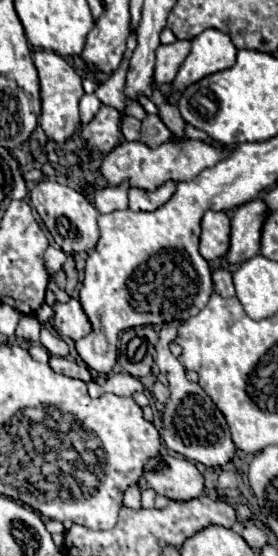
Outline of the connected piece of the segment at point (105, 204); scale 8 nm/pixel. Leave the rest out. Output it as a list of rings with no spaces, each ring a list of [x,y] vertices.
[[[124,180],[118,186],[104,186],[102,190],[94,184],[84,184],[84,192],[94,198],[94,206],[100,214],[108,214],[114,210],[126,210],[128,208],[128,182]]]

